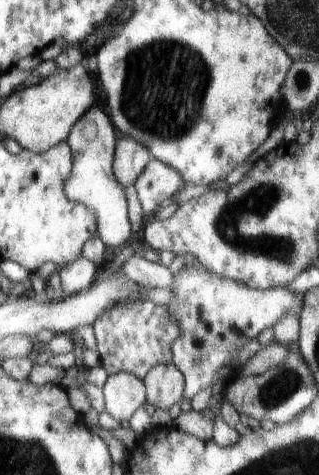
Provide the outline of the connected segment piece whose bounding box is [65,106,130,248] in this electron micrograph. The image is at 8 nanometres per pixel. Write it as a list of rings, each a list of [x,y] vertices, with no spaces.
[[[92,108],[74,124],[69,131],[69,138],[65,141],[72,149],[73,171],[66,178],[65,192],[70,200],[82,202],[86,208],[94,210],[98,218],[98,238],[106,247],[118,248],[124,246],[130,238],[130,220],[128,220],[128,200],[124,196],[122,185],[118,184],[114,176],[114,150],[116,148],[116,134],[110,118],[104,111]]]

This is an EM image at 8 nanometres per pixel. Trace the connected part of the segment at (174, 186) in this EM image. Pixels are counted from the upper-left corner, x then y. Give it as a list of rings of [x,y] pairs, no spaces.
[[[151,158],[148,166],[135,182],[138,202],[144,215],[157,213],[162,205],[171,201],[186,180],[182,174],[164,164],[161,160]]]

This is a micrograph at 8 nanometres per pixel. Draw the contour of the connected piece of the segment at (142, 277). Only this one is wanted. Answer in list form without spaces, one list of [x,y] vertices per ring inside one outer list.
[[[135,254],[128,258],[121,270],[136,284],[153,288],[172,288],[174,275],[160,263],[148,261]]]

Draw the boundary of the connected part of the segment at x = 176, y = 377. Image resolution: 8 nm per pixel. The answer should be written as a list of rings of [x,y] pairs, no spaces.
[[[156,364],[143,378],[147,402],[154,408],[170,410],[178,400],[183,399],[185,377],[173,364]]]

